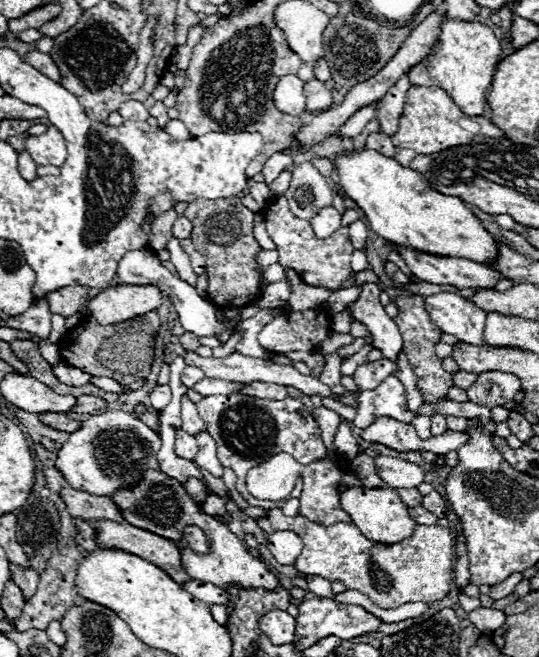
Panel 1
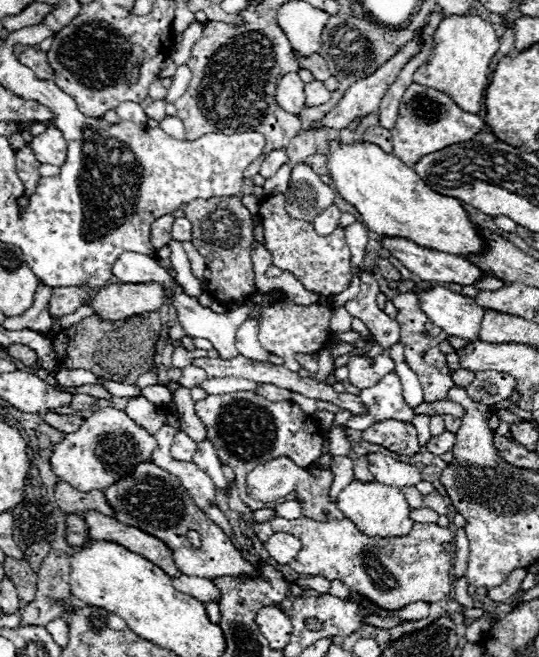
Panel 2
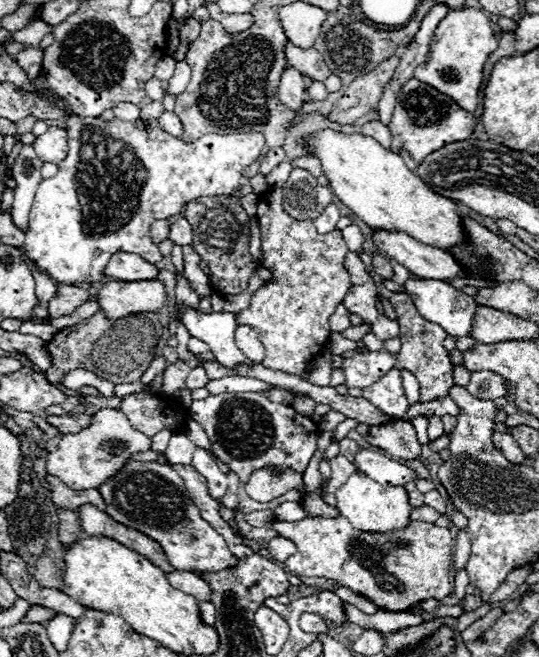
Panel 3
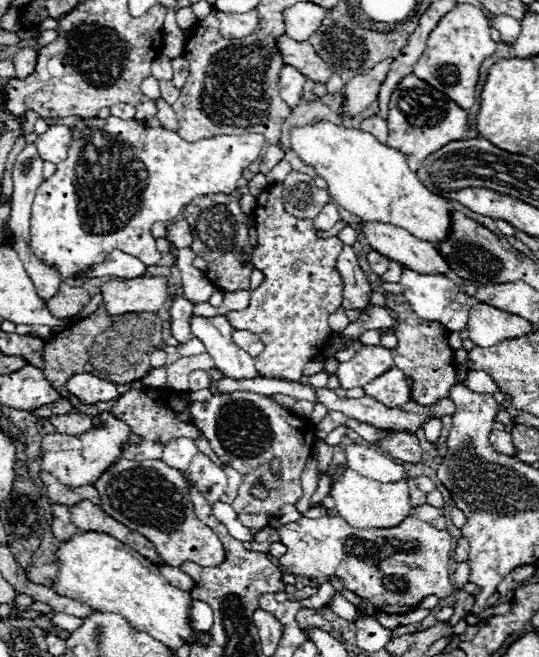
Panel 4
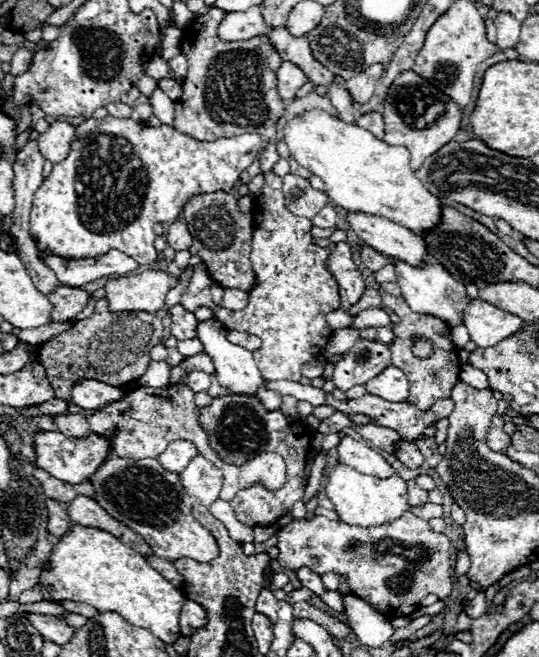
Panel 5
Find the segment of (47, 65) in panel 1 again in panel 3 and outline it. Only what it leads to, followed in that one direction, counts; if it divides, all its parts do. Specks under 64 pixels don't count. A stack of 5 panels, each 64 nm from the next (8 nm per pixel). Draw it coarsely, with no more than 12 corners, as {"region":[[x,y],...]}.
{"region":[[26,48],[16,56],[30,78],[42,74],[42,50]]}

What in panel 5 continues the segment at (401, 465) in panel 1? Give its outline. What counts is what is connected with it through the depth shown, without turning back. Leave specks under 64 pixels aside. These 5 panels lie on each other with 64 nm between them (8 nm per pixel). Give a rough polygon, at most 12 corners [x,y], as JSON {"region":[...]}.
{"region":[[342,436],[340,460],[362,474],[390,478],[396,470],[370,446]]}

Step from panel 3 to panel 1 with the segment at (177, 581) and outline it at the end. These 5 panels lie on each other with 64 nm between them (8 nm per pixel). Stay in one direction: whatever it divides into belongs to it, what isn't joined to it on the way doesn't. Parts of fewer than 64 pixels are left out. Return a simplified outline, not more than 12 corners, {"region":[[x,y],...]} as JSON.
{"region":[[190,580],[186,592],[206,604],[228,604],[228,592],[208,582]]}

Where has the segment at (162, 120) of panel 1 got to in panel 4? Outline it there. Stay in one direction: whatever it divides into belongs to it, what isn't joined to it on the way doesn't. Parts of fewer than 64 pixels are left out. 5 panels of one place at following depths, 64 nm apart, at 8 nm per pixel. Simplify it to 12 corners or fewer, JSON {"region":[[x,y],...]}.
{"region":[[152,100],[136,106],[136,120],[156,116],[158,108]]}

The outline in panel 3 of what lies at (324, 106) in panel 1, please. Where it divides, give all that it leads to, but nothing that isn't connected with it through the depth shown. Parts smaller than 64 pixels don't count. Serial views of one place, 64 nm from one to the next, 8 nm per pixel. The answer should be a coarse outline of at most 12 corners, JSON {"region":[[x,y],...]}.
{"region":[[312,82],[310,102],[326,100],[328,92],[322,82]]}

